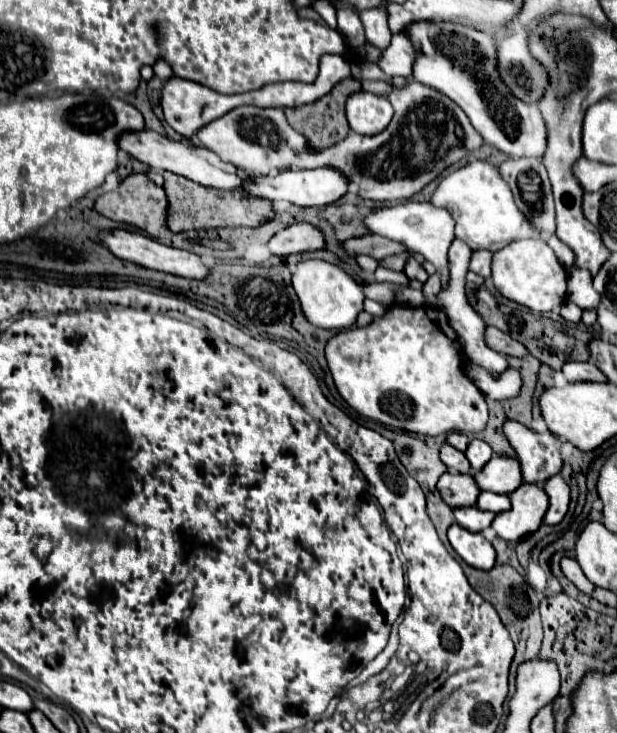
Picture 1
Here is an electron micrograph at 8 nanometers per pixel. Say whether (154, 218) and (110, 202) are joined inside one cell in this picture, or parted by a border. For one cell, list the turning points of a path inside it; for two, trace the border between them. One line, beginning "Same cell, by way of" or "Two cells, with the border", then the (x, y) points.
Same cell, by way of (132, 206)

